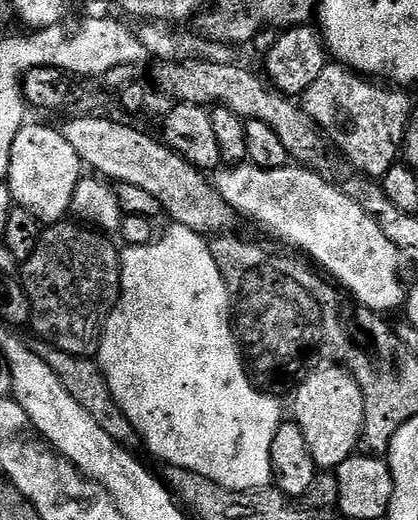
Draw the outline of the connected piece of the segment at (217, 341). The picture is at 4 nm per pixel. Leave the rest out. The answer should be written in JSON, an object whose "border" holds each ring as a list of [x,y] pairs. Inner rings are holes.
{"border":[[[172,224],[161,240],[121,251],[120,301],[100,333],[98,363],[112,401],[136,427],[136,436],[144,439],[145,446],[165,460],[165,465],[194,470],[218,486],[239,492],[273,483],[270,446],[274,446],[274,434],[284,420],[282,408],[274,397],[259,392],[248,381],[250,372],[232,333],[232,297],[205,237]]]}

